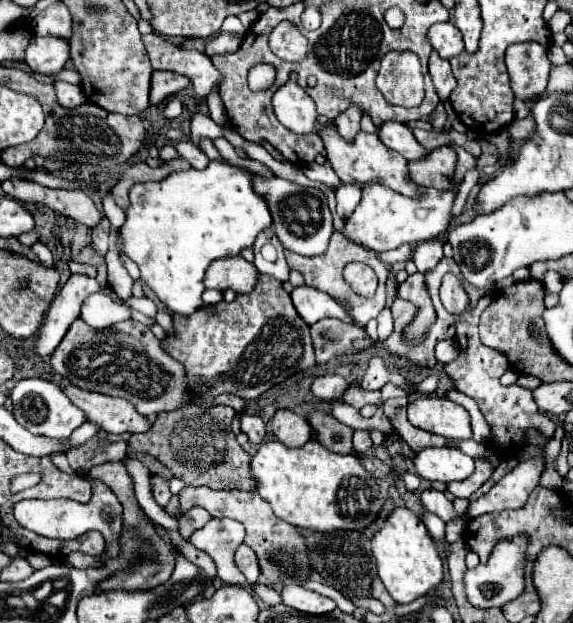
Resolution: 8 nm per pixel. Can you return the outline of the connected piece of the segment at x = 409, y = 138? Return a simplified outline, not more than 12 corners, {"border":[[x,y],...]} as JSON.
{"border":[[397,121],[377,127],[377,137],[407,161],[427,155],[411,129]]}

